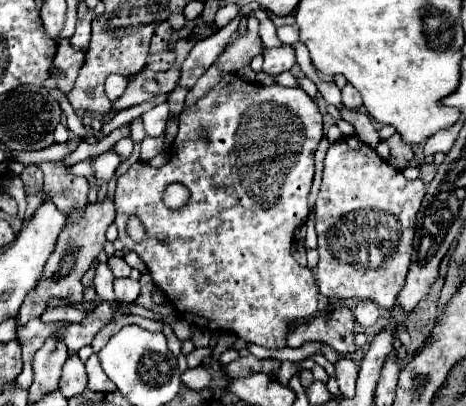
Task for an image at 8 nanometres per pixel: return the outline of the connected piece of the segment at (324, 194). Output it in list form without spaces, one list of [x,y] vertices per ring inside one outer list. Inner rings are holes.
[[[343,137],[333,143],[325,157],[323,183],[317,197],[317,237],[319,237],[319,263],[315,267],[315,279],[321,295],[327,299],[369,299],[379,307],[391,309],[395,297],[405,285],[409,271],[409,259],[413,249],[415,219],[425,197],[425,185],[421,179],[405,179],[399,169],[383,161],[369,145],[357,137]]]

